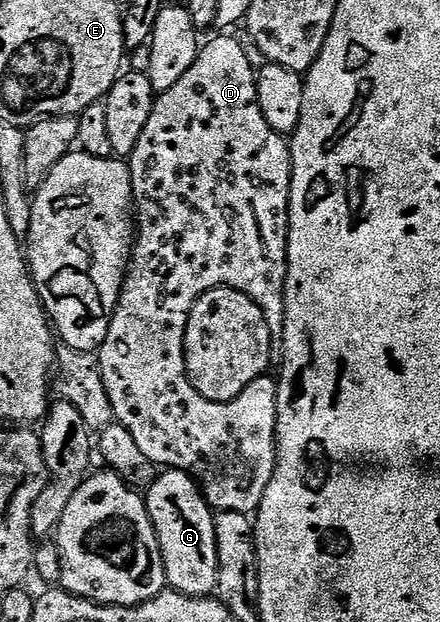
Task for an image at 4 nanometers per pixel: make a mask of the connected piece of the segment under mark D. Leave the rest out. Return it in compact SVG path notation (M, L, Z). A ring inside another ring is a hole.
M217 37L209 46L202 48L198 52L195 63L187 71L187 75L183 75L183 79L179 79L179 83L175 83L175 87L171 87L166 93L160 94L154 100L153 110L151 111L151 119L147 119L147 127L143 127L143 135L139 135L139 143L135 147L135 151L127 159L129 167L129 174L133 180L133 204L135 206L135 244L133 246L133 255L129 263L129 268L125 274L125 283L121 287L121 297L117 301L117 309L113 312L113 318L109 324L107 331L107 339L101 344L99 350L99 370L101 372L102 382L105 384L107 395L110 397L111 407L113 408L113 415L116 424L126 428L127 431L135 437L135 442L139 443L140 450L147 455L147 459L153 461L157 467L168 467L169 469L181 469L184 473L189 474L194 481L197 482L202 493L205 494L205 500L209 502L210 506L217 511L235 511L236 513L247 513L250 515L256 514L257 509L261 506L261 500L265 498L267 487L273 478L273 472L277 466L277 385L274 382L262 380L260 383L254 384L251 389L251 395L244 398L243 403L221 404L219 402L212 402L210 399L205 399L192 386L191 379L188 377L185 370L185 332L188 327L189 313L192 311L193 305L205 292L211 291L213 288L235 288L241 292L245 292L247 296L253 297L257 302L277 301L280 302L283 297L283 290L285 288L285 280L289 274L289 200L291 199L291 187L293 186L293 154L291 152L291 145L282 134L276 133L271 127L271 123L267 123L267 119L263 115L263 111L259 107L259 99L257 98L257 74L258 70L253 69L253 65L249 62L249 57L245 54L245 49L233 37Z

